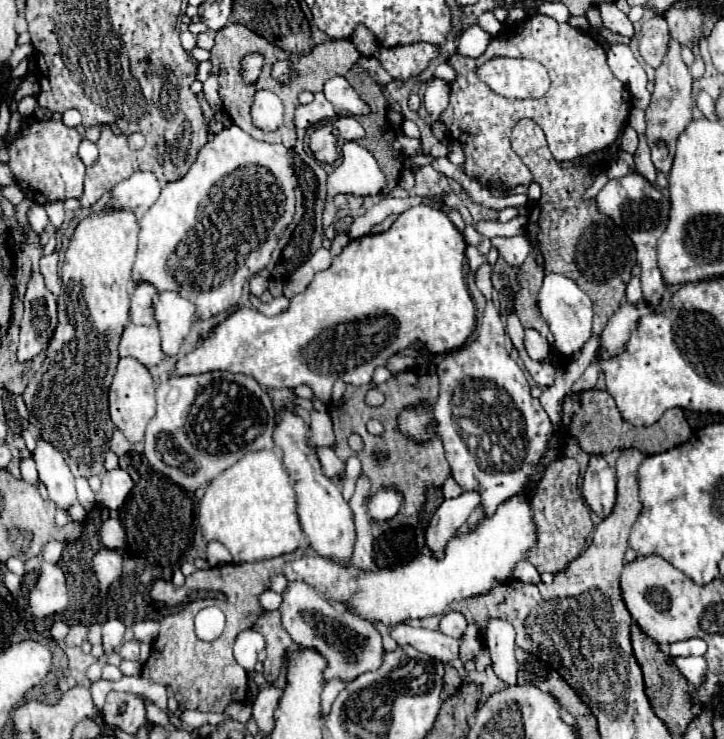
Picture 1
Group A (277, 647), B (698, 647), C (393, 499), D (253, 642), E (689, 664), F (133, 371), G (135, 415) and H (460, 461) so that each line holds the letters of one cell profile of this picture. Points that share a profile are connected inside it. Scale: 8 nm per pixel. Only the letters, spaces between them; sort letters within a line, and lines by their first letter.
A
B
C
D
E
F G
H

